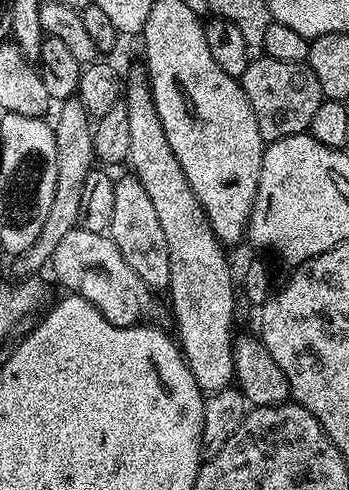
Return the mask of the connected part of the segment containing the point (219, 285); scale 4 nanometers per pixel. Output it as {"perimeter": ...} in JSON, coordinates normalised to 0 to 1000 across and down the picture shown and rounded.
{"perimeter":[[[407,139],[381,143],[367,157],[361,151],[358,204],[370,218],[370,345],[427,398],[481,498],[487,559],[479,590],[490,598],[507,702],[536,731],[553,773],[564,773],[564,790],[587,806],[602,806],[653,792],[673,773],[662,661],[673,655],[679,573],[662,567],[662,541],[639,518],[648,516],[642,500],[622,488],[564,398],[553,398],[542,382],[542,365],[530,365],[530,349],[519,349],[519,337],[473,284],[433,200],[433,176]]]}

